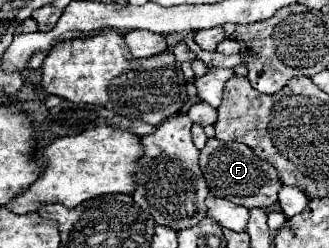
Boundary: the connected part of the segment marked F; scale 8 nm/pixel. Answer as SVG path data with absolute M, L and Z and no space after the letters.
M210 138L204 150L200 152L200 168L204 172L212 196L226 198L244 208L270 208L276 202L278 190L282 188L278 172L268 162L254 156L254 152L240 142L222 142Z

